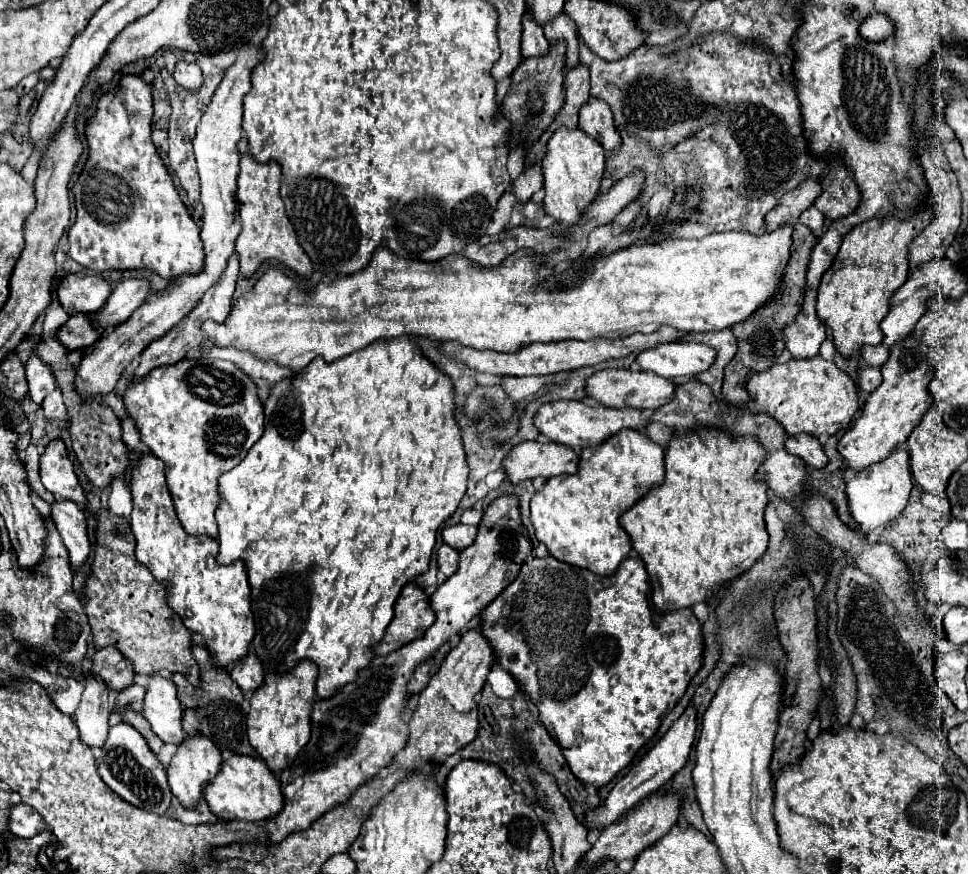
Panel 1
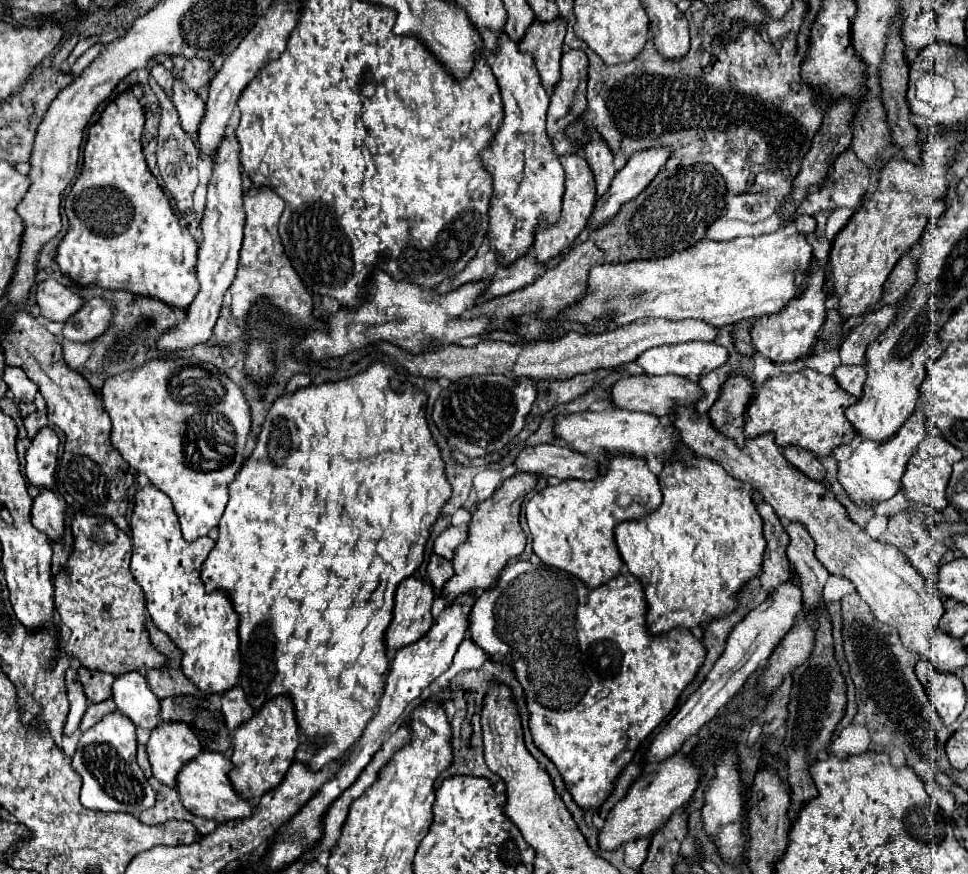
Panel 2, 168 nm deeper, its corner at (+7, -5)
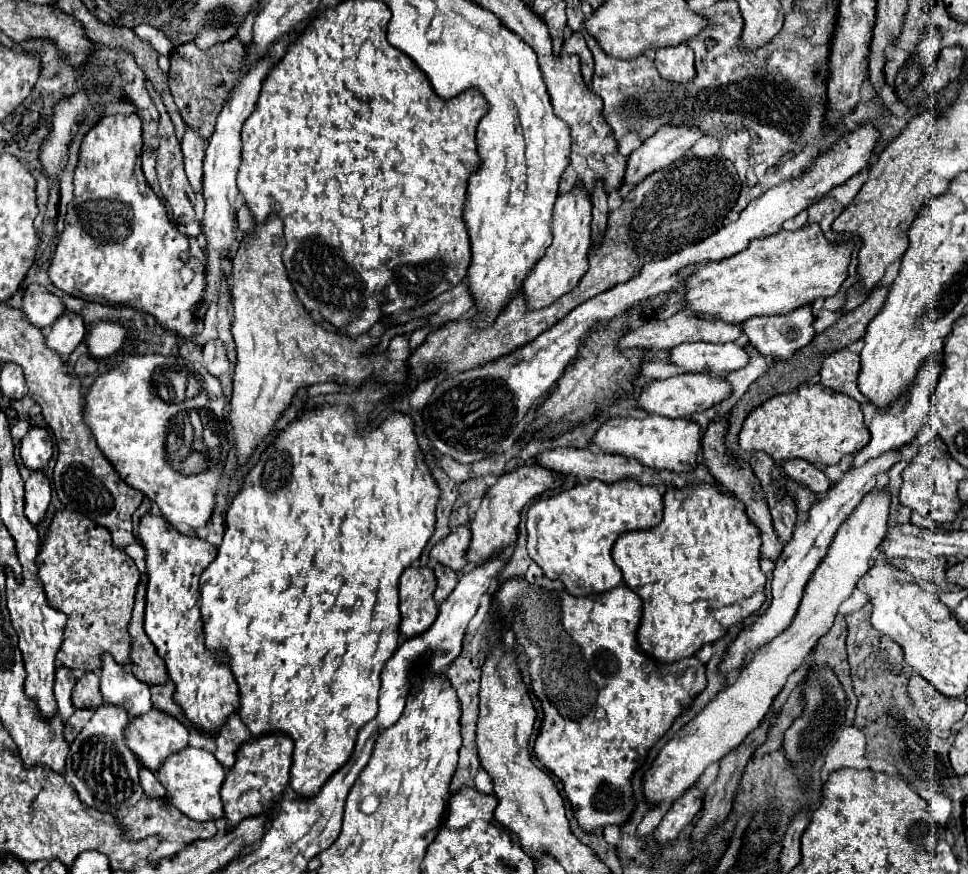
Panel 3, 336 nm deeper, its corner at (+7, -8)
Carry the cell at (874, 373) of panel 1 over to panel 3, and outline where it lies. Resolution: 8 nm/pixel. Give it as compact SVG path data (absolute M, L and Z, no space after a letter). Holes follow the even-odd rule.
M842 348L822 360L820 384L836 392L848 394L860 404L864 404L866 398L858 390L858 372L860 372L860 356L850 352L848 348Z

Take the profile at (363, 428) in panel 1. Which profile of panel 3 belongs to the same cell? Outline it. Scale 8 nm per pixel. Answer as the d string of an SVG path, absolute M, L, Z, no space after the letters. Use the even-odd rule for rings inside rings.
M320 406L320 408L312 410L312 412L304 412L302 416L298 416L298 420L290 422L288 428L274 440L274 448L266 448L266 450L262 452L260 462L248 472L248 476L244 478L244 486L242 486L240 494L232 500L232 504L230 504L230 508L228 508L228 512L226 512L226 534L224 534L224 542L222 542L222 546L218 548L216 560L214 560L214 562L202 572L202 576L200 576L200 612L202 612L202 620L204 620L204 644L206 644L206 648L208 648L212 654L216 652L216 654L220 656L220 662L224 662L224 664L230 666L230 670L232 670L232 674L234 674L234 678L236 678L236 682L238 682L238 686L240 686L240 712L238 712L238 714L240 714L240 720L244 720L244 724L248 726L250 734L252 734L254 738L260 738L260 736L266 736L266 734L272 734L272 732L282 732L282 734L286 734L286 736L290 736L290 738L294 740L294 760L292 760L292 770L290 770L290 788L292 788L298 796L302 796L302 798L312 798L312 796L316 796L316 794L320 792L320 788L324 786L324 782L326 782L338 768L342 768L342 766L350 760L350 756L352 756L352 752L354 752L354 744L356 744L358 730L378 714L380 672L382 672L386 660L396 652L396 648L398 648L398 638L400 638L400 634L398 634L398 626L400 626L400 612L398 612L398 580L400 580L400 574L420 558L420 554L422 554L426 542L430 540L430 536L432 536L432 532L434 532L434 522L436 522L434 510L436 510L438 498L440 498L440 490L436 488L436 482L434 482L434 478L432 478L432 474L430 474L430 470L428 470L426 462L424 462L424 456L422 456L422 452L420 452L420 448L418 448L418 444L416 444L414 424L412 424L412 418L410 418L410 416L394 412L394 414L390 414L390 416L386 418L386 422L382 422L382 426L378 426L378 428L374 428L374 430L370 430L370 432L356 432L354 414L352 414L352 410L350 410L348 406Z

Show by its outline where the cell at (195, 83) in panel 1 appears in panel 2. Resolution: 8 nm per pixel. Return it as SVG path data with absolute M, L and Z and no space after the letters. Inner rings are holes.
M174 77L174 89L172 89L172 101L178 109L180 123L184 131L192 137L196 137L196 129L200 125L200 119L204 115L204 101L196 91L190 91L180 77Z

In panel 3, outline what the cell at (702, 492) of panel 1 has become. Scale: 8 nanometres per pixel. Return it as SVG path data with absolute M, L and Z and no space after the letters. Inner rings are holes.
M688 483L682 490L668 488L664 494L664 520L652 530L622 534L612 552L616 566L622 570L624 584L632 588L644 604L638 628L640 648L658 662L676 662L724 638L730 626L754 614L766 600L766 578L758 564L760 544L758 528L750 524L744 504L726 494L720 486Z

